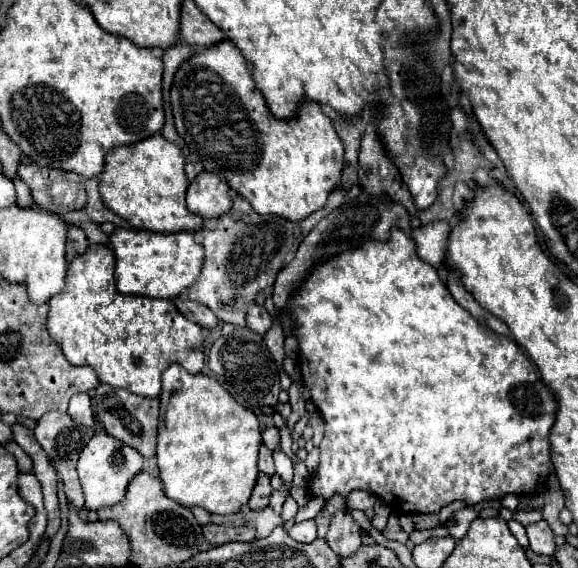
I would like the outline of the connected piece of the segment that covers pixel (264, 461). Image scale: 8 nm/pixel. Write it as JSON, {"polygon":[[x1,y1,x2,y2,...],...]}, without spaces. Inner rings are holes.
{"polygon":[[261,445,259,449,259,471,265,473,265,475,273,475,275,473,275,467,273,467,273,451,267,449,265,445]]}

